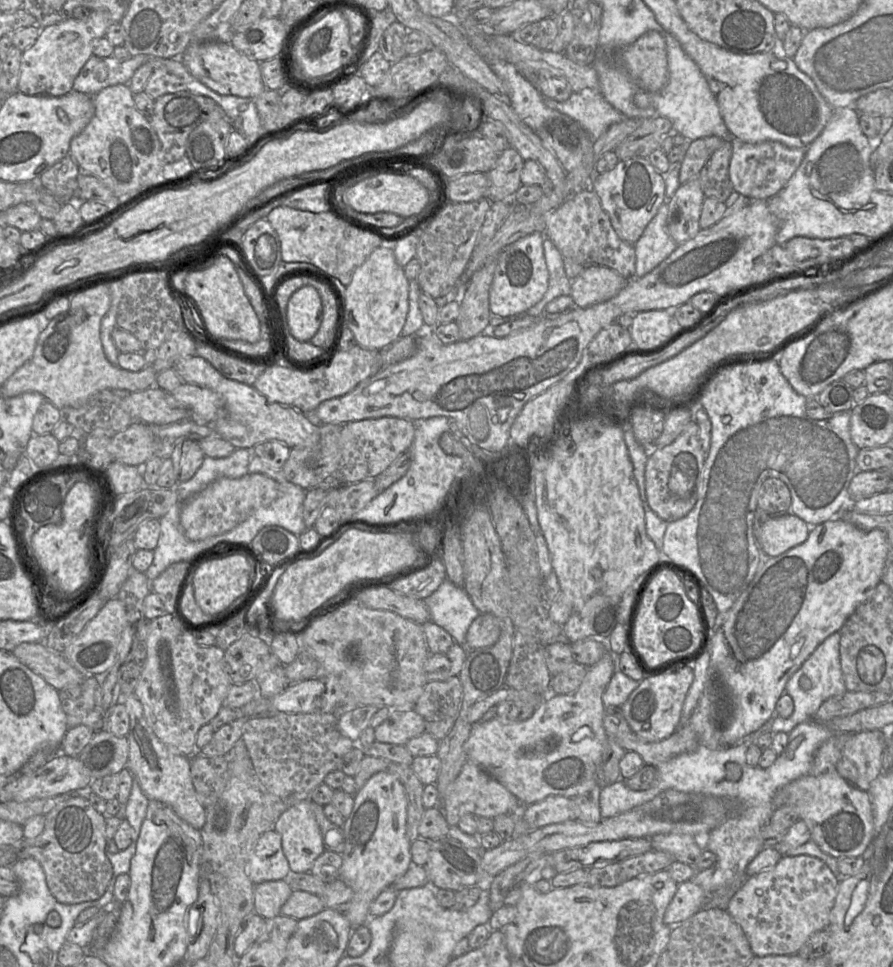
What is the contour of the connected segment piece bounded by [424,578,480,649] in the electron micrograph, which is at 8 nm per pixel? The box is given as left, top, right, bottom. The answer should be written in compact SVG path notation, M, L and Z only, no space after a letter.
M446 578L433 594L424 599L424 602L430 613L430 621L445 629L457 644L468 649L466 633L480 612L473 605L463 586L457 586Z

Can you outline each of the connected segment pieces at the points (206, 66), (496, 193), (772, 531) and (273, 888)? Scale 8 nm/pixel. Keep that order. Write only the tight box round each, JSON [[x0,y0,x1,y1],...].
[[179,41,265,99],[487,146,524,202],[758,515,808,557],[254,879,292,920]]

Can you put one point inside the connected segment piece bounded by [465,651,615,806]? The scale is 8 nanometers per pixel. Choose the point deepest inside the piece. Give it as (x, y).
(557, 751)

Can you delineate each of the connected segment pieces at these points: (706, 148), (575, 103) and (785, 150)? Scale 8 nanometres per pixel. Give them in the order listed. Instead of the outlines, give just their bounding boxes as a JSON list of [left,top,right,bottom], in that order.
[[679,136,724,184],[543,88,629,140],[729,138,806,201]]

